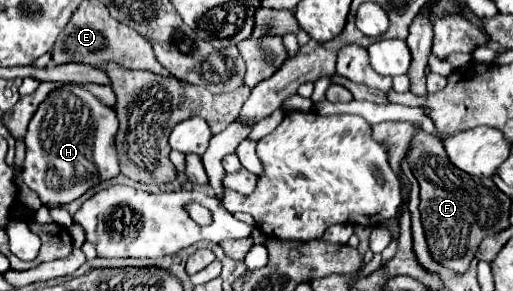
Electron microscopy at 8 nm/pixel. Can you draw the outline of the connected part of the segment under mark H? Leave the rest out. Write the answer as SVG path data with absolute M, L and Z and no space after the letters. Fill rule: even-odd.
M61 85L37 107L25 135L25 161L23 161L23 181L29 189L33 189L45 205L71 203L81 197L91 187L101 181L113 179L121 173L119 157L115 151L115 135L119 129L119 121L113 107L107 107L101 99L95 99L81 85Z

